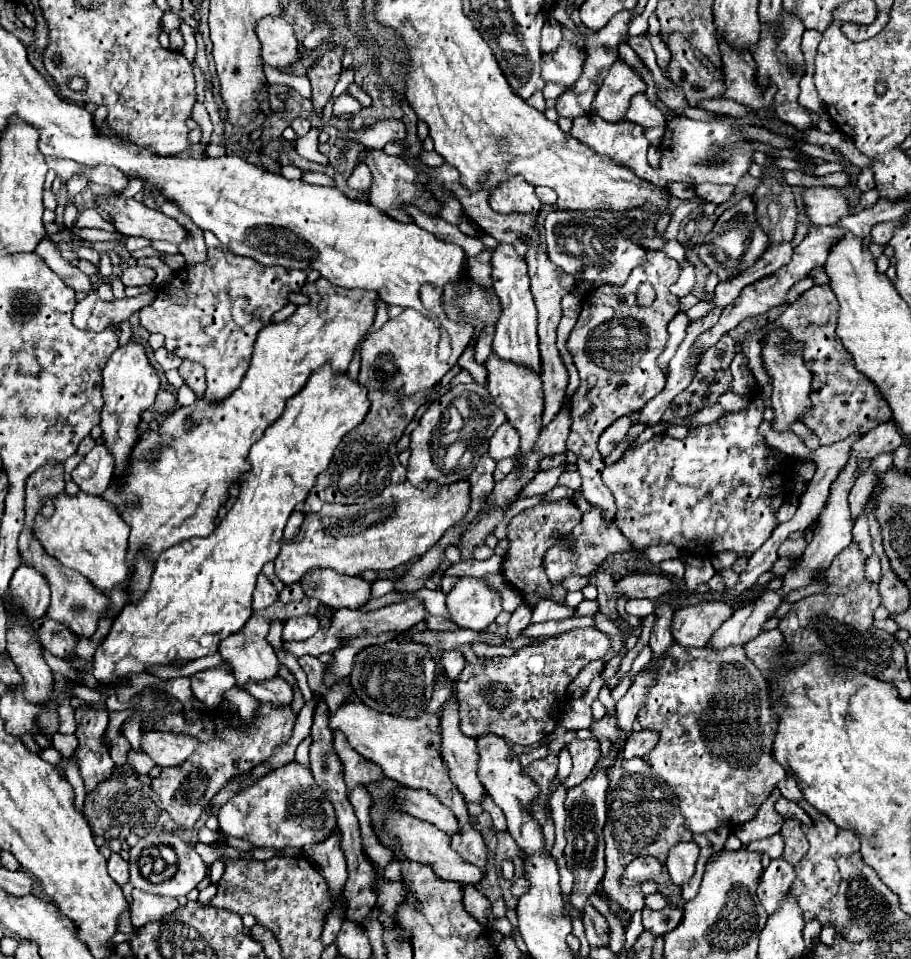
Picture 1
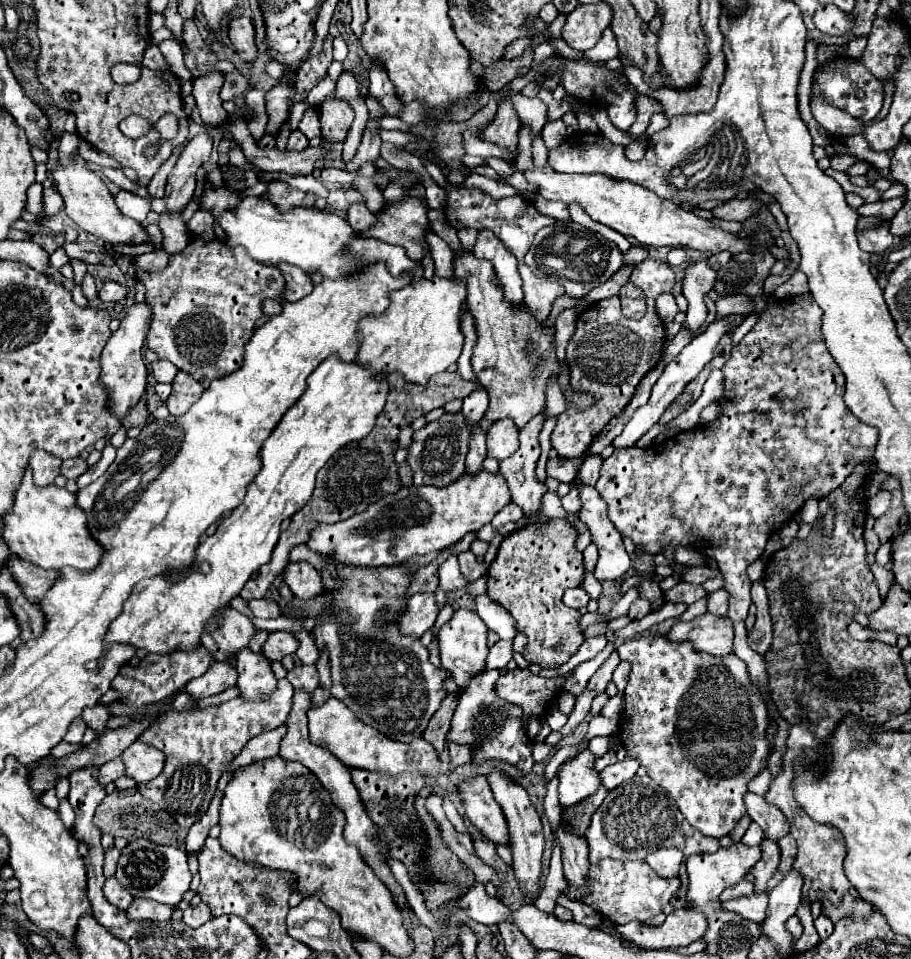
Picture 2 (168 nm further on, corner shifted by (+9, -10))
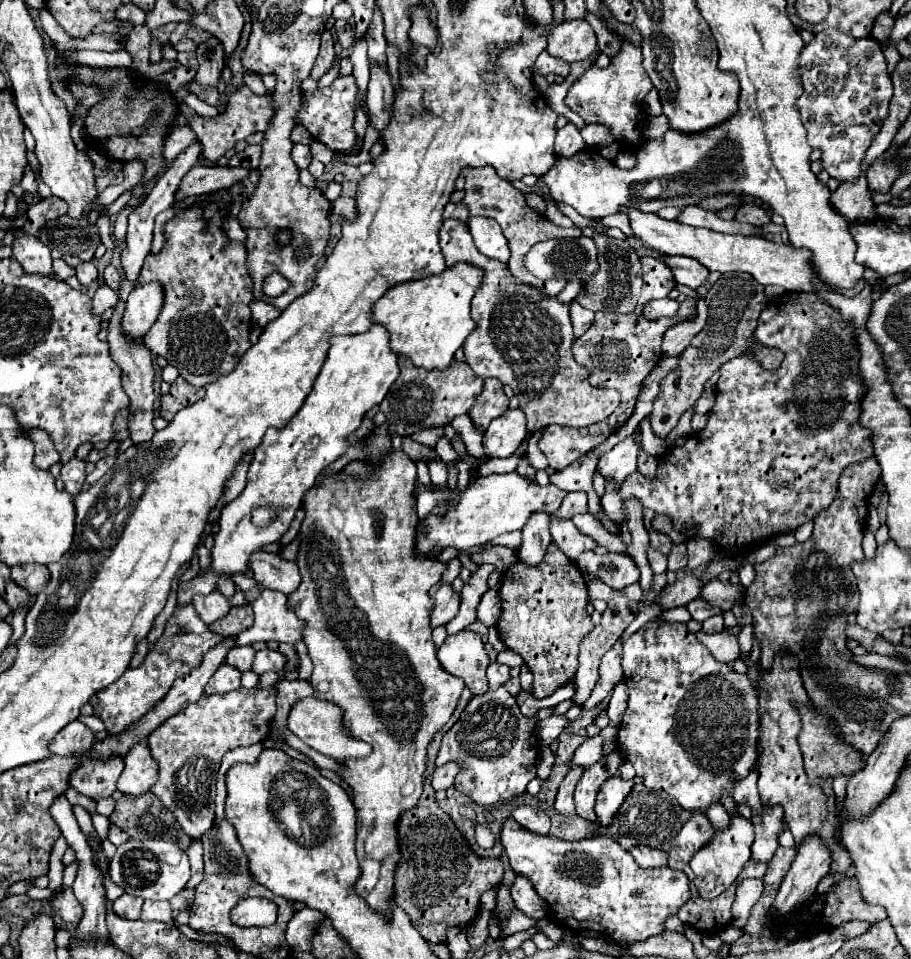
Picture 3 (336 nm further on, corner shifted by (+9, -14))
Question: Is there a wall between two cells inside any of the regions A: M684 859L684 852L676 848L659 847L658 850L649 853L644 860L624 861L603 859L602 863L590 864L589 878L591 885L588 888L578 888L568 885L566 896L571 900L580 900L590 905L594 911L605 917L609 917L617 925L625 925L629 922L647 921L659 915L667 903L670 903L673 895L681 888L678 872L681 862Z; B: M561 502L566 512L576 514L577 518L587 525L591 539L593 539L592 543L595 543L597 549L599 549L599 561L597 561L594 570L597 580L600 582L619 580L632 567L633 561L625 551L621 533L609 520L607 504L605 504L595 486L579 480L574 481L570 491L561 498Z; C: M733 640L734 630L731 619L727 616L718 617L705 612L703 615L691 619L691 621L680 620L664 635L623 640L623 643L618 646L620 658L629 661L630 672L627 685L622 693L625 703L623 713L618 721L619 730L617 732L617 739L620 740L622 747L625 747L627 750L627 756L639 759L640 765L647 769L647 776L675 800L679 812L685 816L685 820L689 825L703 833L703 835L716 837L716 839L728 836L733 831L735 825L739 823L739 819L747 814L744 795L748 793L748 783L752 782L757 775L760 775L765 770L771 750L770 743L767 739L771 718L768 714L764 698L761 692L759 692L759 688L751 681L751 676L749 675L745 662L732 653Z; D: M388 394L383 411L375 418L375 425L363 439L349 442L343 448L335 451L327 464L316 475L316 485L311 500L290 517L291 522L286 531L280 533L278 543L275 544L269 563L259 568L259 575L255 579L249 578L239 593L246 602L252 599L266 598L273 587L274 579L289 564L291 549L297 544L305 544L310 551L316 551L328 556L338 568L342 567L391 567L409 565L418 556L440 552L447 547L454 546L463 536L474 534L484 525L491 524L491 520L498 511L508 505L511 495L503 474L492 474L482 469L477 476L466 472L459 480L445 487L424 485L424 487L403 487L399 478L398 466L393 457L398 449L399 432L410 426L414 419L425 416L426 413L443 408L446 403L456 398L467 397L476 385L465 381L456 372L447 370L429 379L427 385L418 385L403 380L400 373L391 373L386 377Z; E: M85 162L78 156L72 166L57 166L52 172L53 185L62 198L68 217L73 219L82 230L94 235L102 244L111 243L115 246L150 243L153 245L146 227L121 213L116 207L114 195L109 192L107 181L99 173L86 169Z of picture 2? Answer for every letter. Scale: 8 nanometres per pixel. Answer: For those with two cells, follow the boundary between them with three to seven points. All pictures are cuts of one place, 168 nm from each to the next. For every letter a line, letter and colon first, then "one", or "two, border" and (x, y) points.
A: two, border (644, 859), (660, 876), (668, 878), (678, 876)
B: two, border (574, 485), (579, 492), (580, 501), (580, 507), (576, 514)
C: two, border (664, 635), (672, 642), (688, 642), (700, 652), (707, 652), (717, 656), (731, 653)
D: two, border (402, 488), (386, 494), (348, 518), (332, 523), (319, 523), (308, 533), (304, 543)
E: one

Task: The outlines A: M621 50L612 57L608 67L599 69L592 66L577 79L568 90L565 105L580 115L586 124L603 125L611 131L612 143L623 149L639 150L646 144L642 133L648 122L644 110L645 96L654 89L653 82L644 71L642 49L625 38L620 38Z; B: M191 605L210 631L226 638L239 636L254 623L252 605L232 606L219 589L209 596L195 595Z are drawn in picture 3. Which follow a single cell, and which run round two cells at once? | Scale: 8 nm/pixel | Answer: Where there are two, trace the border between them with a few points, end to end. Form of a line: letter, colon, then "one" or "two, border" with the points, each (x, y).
A: one
B: two, border (232, 606), (221, 618), (207, 625)

